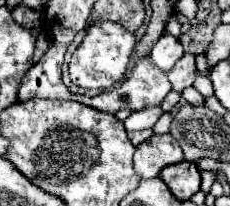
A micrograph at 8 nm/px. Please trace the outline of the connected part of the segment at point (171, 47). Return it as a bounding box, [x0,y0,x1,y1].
[149,32,183,70]

